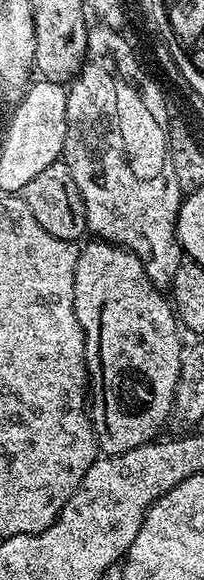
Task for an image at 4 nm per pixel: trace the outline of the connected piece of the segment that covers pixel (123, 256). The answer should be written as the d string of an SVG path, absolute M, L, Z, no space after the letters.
M92 242L77 252L75 317L85 311L85 299L101 301L97 357L105 383L105 423L93 421L93 432L104 454L118 455L154 442L174 414L183 344L174 305L147 277L141 258L116 243Z

